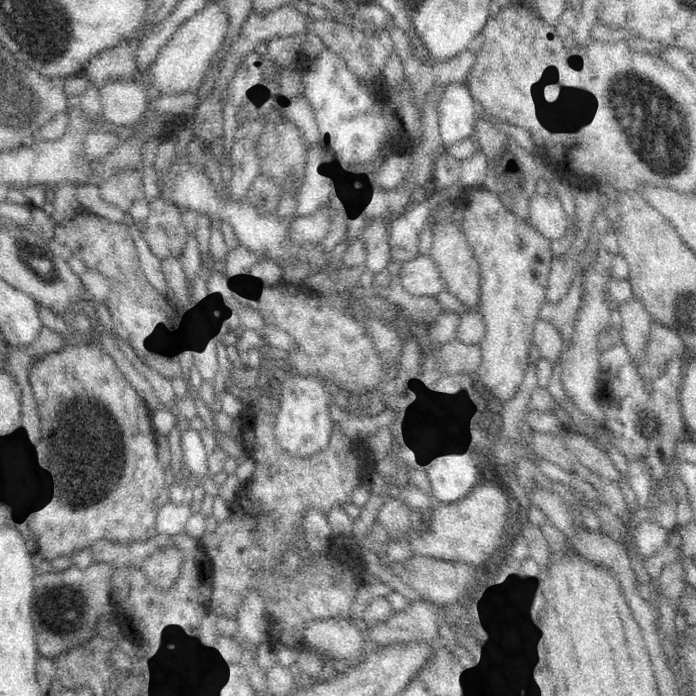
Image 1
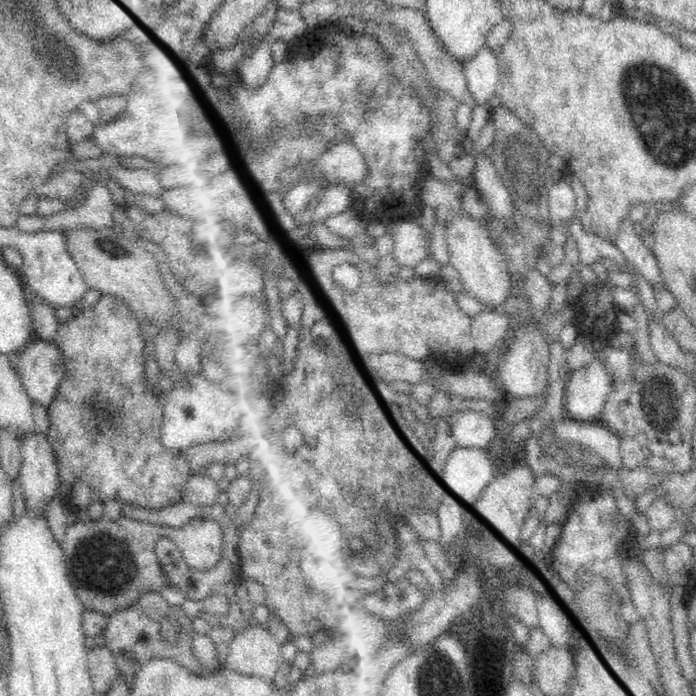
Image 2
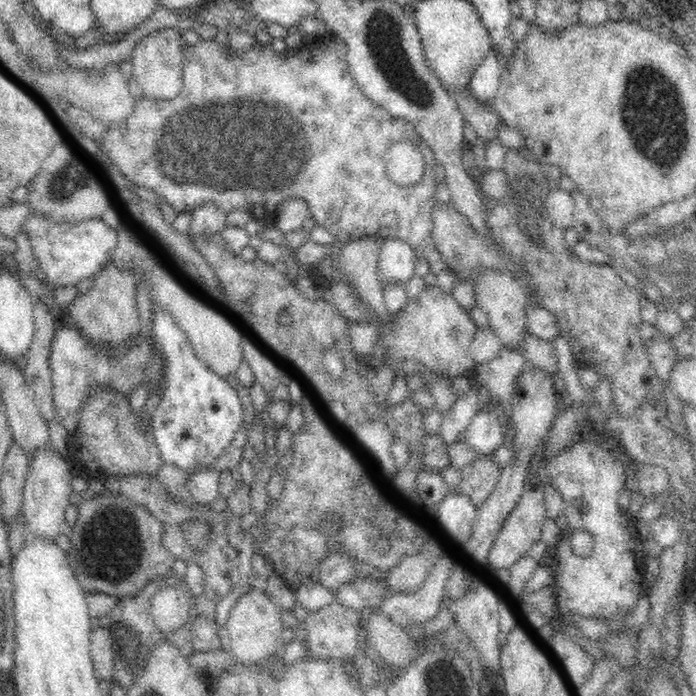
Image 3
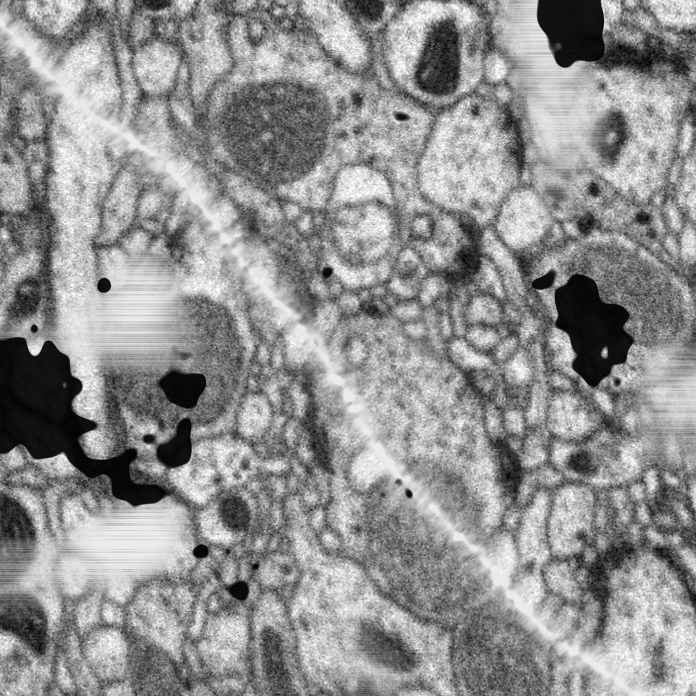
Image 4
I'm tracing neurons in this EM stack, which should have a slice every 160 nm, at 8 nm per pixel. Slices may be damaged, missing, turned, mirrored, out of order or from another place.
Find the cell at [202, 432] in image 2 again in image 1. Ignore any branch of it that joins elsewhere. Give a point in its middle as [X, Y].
[195, 455]

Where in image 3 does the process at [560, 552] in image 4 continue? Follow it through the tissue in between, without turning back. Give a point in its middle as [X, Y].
[522, 528]

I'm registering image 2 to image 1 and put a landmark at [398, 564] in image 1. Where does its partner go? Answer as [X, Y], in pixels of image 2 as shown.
[419, 539]

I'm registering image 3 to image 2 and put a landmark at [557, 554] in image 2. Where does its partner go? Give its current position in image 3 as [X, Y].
[555, 567]

